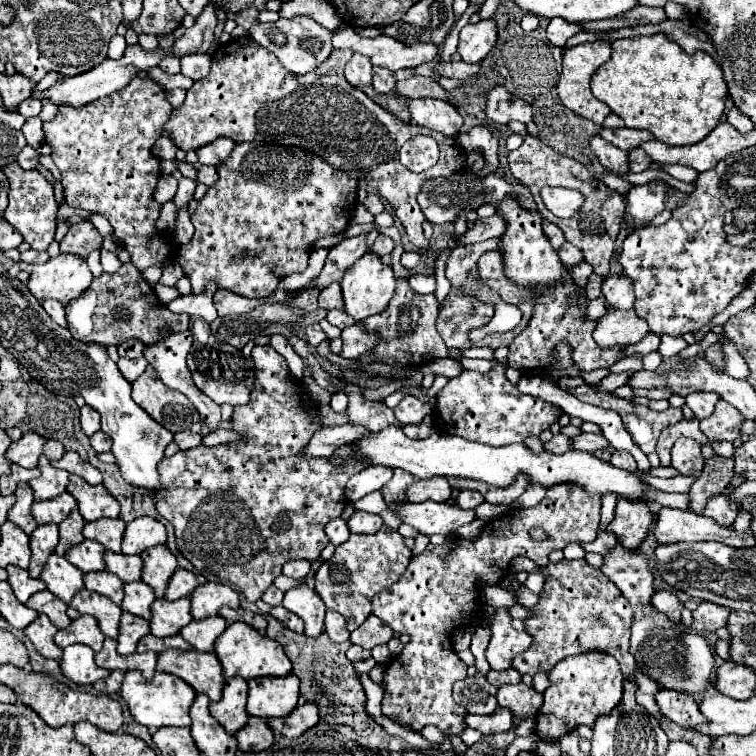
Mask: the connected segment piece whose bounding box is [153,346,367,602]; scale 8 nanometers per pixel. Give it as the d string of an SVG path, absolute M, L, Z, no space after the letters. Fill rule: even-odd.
M255 346L253 352L257 384L253 388L251 402L237 406L231 420L233 430L249 436L249 444L231 442L219 446L201 446L193 450L181 450L171 458L163 458L159 464L161 490L155 492L155 508L165 516L177 534L179 552L197 568L209 570L223 582L235 584L249 602L257 602L263 592L273 584L273 578L281 574L285 560L305 558L317 560L321 550L329 544L323 526L341 516L345 500L345 484L353 472L359 472L367 464L349 460L349 448L339 448L335 456L341 456L343 464L331 464L327 458L301 460L297 452L305 448L309 436L321 428L317 418L317 406L305 394L305 388L289 388L285 384L285 372L289 372L285 358L271 346Z

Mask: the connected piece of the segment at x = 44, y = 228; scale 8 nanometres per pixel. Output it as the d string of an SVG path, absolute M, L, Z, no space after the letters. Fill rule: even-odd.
M17 162L7 164L3 168L3 172L9 178L9 206L5 210L5 218L7 222L11 222L15 226L15 230L19 230L25 238L25 242L29 242L29 246L33 250L47 250L47 246L53 242L55 238L55 214L57 214L57 202L53 196L53 186L49 184L49 180L37 172L37 170L23 170L19 168Z

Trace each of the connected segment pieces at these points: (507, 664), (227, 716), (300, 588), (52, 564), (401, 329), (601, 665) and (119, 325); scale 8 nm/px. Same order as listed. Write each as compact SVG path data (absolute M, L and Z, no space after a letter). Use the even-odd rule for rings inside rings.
M497 608L491 620L491 642L487 648L487 662L493 666L493 670L507 670L511 668L511 662L515 654L525 652L533 638L527 632L517 632L511 626L511 614L509 608Z
M227 678L223 686L223 698L219 702L211 702L209 706L209 712L229 734L237 734L249 720L249 714L245 710L247 690L249 688L245 678Z
M305 582L289 588L283 598L283 606L291 612L295 612L305 622L305 634L307 636L319 636L323 632L323 620L325 620L325 604L323 598Z
M57 554L49 556L41 580L47 584L49 592L53 592L67 604L83 588L83 572L77 570L67 558L61 558Z
M399 278L397 290L395 290L389 306L383 312L373 314L373 316L369 316L369 320L365 320L365 326L369 330L381 332L383 340L381 340L381 344L375 346L375 350L363 354L359 360L363 364L387 362L393 366L423 366L429 360L445 358L447 346L441 340L439 332L435 330L437 308L439 308L439 302L437 302L435 294L421 296L409 288L409 278Z
M591 650L579 656L569 656L549 672L551 686L545 690L545 702L537 714L535 732L543 740L559 740L563 734L575 730L581 724L593 726L593 720L601 714L609 714L621 700L623 674L619 662L607 652Z
M125 264L119 272L101 274L91 282L89 290L85 290L79 298L75 298L65 306L67 328L75 338L103 346L111 346L111 344L119 346L129 338L139 338L145 344L155 344L163 338L164 328L174 333L189 328L187 314L173 314L159 302L151 286L149 286L149 294L143 292L145 288L147 282L133 264Z

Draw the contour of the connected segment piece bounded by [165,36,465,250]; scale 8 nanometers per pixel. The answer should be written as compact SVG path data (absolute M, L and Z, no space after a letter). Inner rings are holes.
M233 38L217 48L209 76L187 90L185 102L171 112L165 130L185 152L207 146L221 136L233 142L271 142L305 148L329 166L347 172L349 178L363 180L369 190L383 196L395 208L409 242L417 250L429 250L429 242L423 238L425 216L417 204L417 194L425 180L465 170L465 150L459 148L455 138L397 120L359 88L353 88L343 76L351 54L349 50L333 50L317 70L293 74L253 38ZM415 130L417 134L431 134L441 150L433 170L421 174L413 174L399 162L399 148L415 136Z

